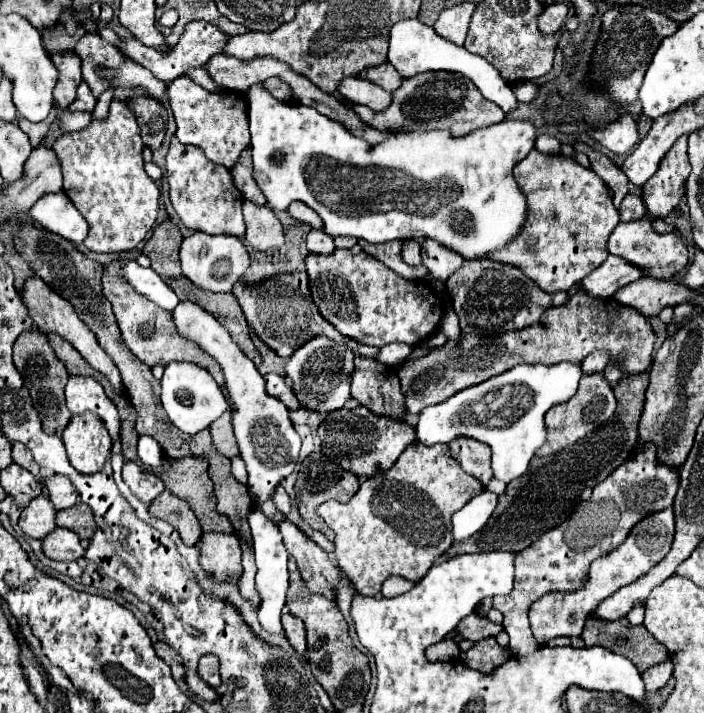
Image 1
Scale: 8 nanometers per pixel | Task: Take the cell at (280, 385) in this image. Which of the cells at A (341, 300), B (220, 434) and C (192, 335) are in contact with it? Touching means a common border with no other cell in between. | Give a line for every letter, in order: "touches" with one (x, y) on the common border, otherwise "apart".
A: apart
B: apart
C: touches (273, 396)

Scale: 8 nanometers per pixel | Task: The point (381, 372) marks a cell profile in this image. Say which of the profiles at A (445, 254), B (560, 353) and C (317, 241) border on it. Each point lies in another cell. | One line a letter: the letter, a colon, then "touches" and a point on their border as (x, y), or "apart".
A: apart
B: touches (402, 393)
C: apart

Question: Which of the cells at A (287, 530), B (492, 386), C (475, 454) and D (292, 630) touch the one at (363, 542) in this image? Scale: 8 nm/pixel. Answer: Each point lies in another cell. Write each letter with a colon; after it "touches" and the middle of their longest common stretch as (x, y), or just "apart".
A: touches (336, 565)
B: touches (430, 445)
C: touches (462, 467)
D: apart

